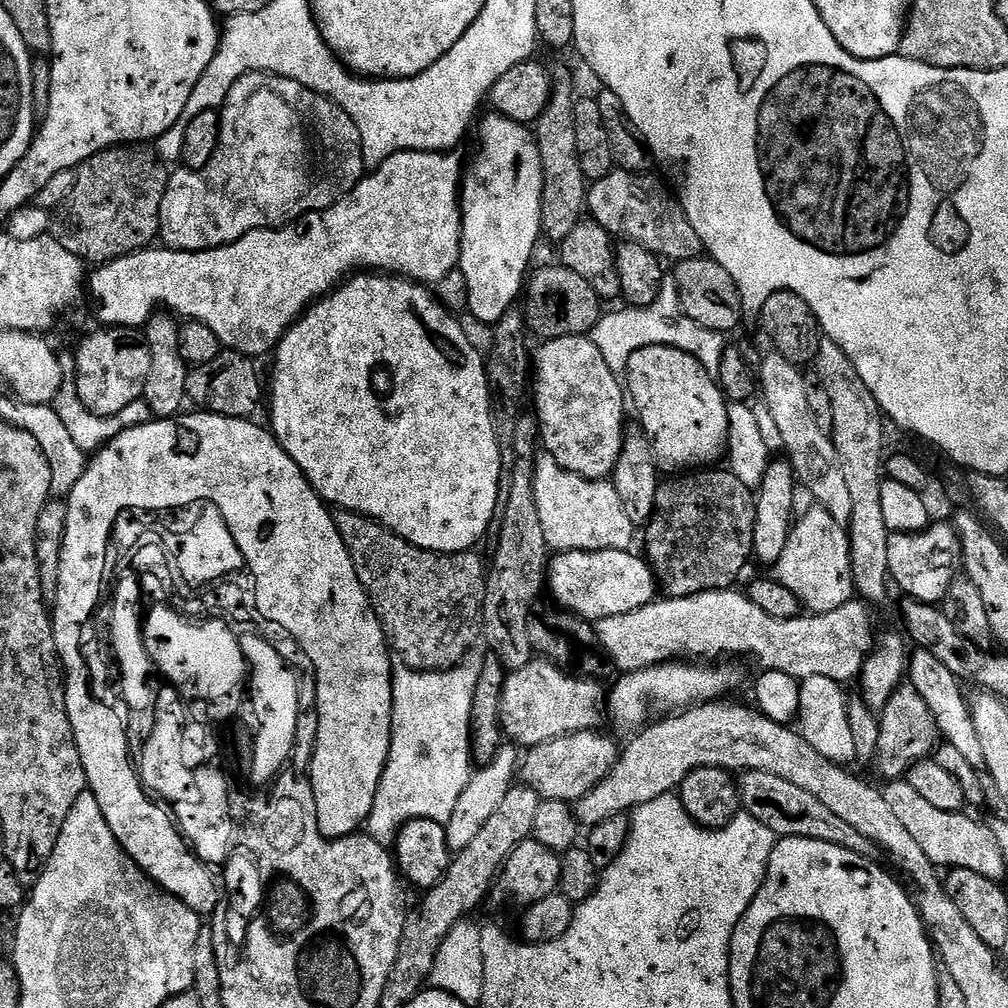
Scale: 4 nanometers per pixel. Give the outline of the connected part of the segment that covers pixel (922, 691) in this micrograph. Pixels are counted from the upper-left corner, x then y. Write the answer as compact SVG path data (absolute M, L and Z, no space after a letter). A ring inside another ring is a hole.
M913 651L906 664L906 676L910 687L918 692L922 702L930 708L930 714L936 723L936 731L942 737L943 743L954 746L966 758L966 762L977 770L983 769L982 745L978 733L974 730L974 718L969 697L964 697L961 681L957 680L946 666L938 662L938 658L929 652Z

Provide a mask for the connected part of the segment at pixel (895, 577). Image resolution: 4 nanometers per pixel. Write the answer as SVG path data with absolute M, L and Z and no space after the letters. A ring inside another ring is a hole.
M951 523L937 524L922 532L900 533L889 535L890 550L889 577L911 599L920 600L924 604L936 604L943 601L952 581L957 579L960 564L960 538Z

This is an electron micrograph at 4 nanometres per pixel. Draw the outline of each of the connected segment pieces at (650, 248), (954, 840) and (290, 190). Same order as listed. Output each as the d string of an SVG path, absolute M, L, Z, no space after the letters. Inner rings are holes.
M614 170L600 180L591 181L586 192L587 211L590 213L591 219L601 224L608 231L608 235L613 238L619 238L629 244L636 244L640 248L645 248L647 252L653 252L655 256L661 257L665 261L695 260L705 251L704 243L698 238L694 226L690 226L690 218L684 213L679 199L663 183L661 184L652 177L652 174Z
M892 782L887 787L890 810L894 810L898 822L906 826L914 842L926 852L926 858L930 858L938 866L944 867L945 864L945 869L948 870L965 868L974 870L974 874L982 874L982 878L1003 881L1006 858L987 823L979 824L960 812L947 812L930 806L930 802L926 802L926 798L922 798L922 794L918 794L918 790L914 790L914 786L906 782Z
M251 72L234 82L219 109L220 137L218 146L204 168L195 170L173 171L168 178L166 194L162 198L160 211L160 231L166 234L163 241L169 248L177 252L205 252L207 248L218 248L221 244L230 244L239 240L245 232L253 228L279 228L303 205L304 197L310 189L306 182L314 182L312 172L312 152L314 142L306 142L300 138L296 118L292 112L300 110L296 104L288 104L284 96L276 100L276 92L268 88L260 88L260 75Z

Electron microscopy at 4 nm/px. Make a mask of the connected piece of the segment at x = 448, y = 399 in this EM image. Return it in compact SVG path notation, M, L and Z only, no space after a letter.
M392 274L353 275L301 315L280 337L274 348L275 354L270 431L286 454L294 458L321 500L332 506L337 504L337 509L367 516L427 552L467 552L477 547L475 544L487 534L492 519L493 524L497 519L498 505L502 500L502 461L500 443L496 441L496 421L492 419L492 397L488 394L488 370L481 349L474 347L470 338L466 338L466 330L462 330L460 320L443 308L427 287Z

